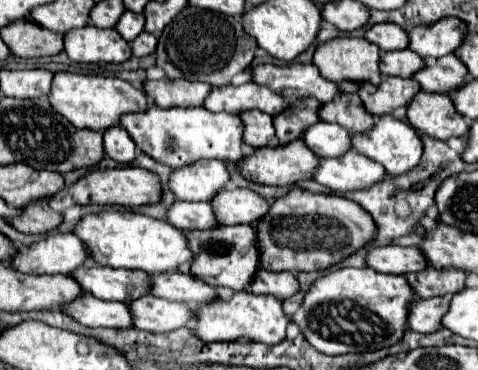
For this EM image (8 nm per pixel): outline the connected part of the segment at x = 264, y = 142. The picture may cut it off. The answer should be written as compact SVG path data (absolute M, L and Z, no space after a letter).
M244 112L240 114L242 122L244 122L244 142L252 148L276 148L280 146L280 142L276 140L276 132L274 132L274 124L272 124L272 116L268 116L266 112Z

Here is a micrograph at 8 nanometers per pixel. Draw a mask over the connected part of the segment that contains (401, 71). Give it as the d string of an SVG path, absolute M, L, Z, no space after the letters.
M394 50L384 52L380 58L380 70L384 76L400 76L400 78L412 78L420 68L424 68L424 58L416 56L412 50Z

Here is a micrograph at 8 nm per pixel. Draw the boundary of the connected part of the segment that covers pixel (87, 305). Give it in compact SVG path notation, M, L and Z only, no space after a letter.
M84 294L82 298L64 304L62 310L78 320L84 326L102 326L102 328L134 328L132 312L128 304L116 304L106 300L96 300L94 296Z

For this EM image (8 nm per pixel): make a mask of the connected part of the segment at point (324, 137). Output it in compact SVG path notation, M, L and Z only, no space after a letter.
M318 122L304 132L304 142L322 158L344 156L352 150L352 136L338 124Z

